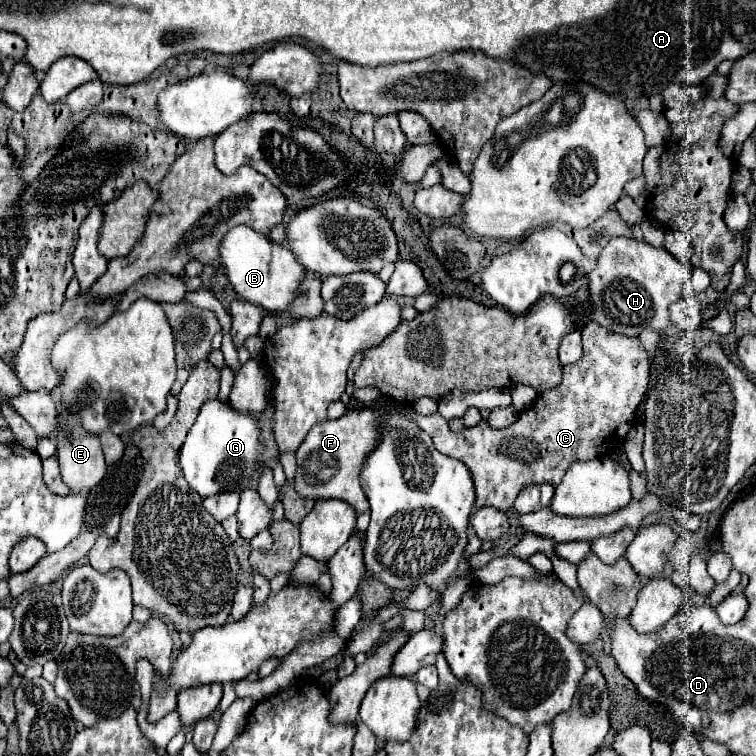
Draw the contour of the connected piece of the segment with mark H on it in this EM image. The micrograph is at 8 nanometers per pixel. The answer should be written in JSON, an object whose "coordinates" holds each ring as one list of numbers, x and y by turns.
{"coordinates":[[612,238,598,258,598,266,588,274,590,294,592,294,592,312,594,320,608,328,610,332,624,336,640,336,644,328,662,330,668,326,668,306,680,298,682,290,690,286,692,265,680,262,668,250,656,248,644,240,636,238]]}

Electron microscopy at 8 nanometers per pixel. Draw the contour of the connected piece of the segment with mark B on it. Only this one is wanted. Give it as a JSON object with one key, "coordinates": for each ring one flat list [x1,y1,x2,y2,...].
{"coordinates":[[240,224,232,228,220,244,222,266,234,286,234,290,248,300,272,314,284,314,294,304,298,296,298,288,306,278,306,268,292,256,286,246,278,246,270,242,266,236,254,232,252,228]]}

